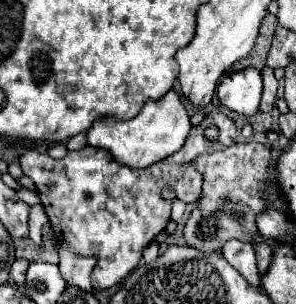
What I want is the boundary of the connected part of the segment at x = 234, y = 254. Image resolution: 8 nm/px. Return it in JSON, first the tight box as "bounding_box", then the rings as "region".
{"bounding_box":[221,240,261,286],"region":[[[227,240],[221,246],[221,254],[227,258],[227,262],[237,268],[249,284],[261,286],[259,284],[259,274],[257,274],[257,264],[255,264],[255,254],[253,254],[253,244],[241,242],[241,240]]]}

